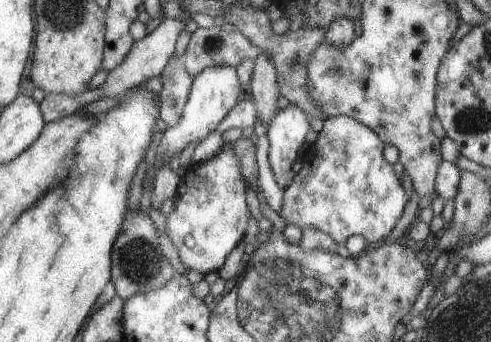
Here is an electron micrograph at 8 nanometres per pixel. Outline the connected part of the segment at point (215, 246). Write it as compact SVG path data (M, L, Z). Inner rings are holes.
M222 144L215 155L189 165L180 177L173 198L173 209L165 219L164 235L176 247L185 268L206 274L222 267L224 259L244 236L250 212L246 201L246 182L230 144Z

